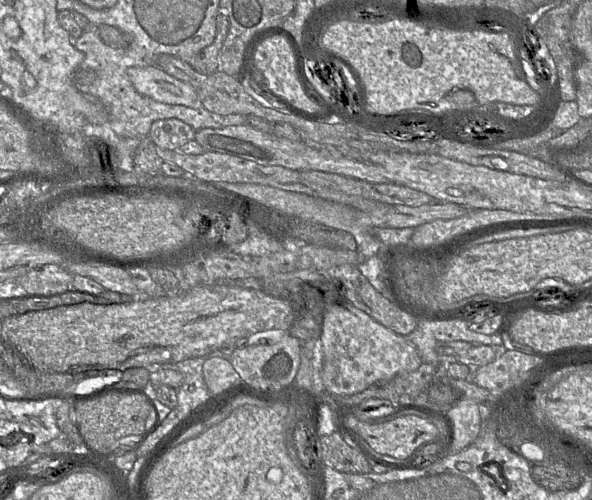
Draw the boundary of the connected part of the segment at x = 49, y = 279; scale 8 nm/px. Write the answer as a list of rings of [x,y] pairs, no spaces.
[[[45,264],[34,268],[19,279],[19,284],[28,293],[46,297],[75,289],[73,275],[64,265]]]

